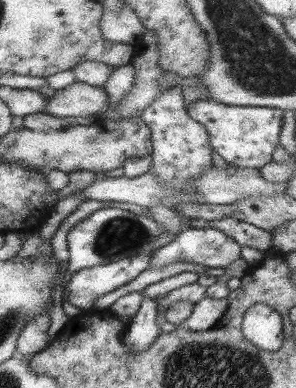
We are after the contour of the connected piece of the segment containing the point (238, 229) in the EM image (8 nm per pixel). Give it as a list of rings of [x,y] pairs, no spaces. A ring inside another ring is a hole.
[[[233,218],[210,220],[209,222],[202,219],[189,220],[189,228],[203,229],[206,227],[223,232],[225,236],[232,238],[241,247],[246,246],[257,251],[267,251],[272,247],[269,232],[243,221]]]

